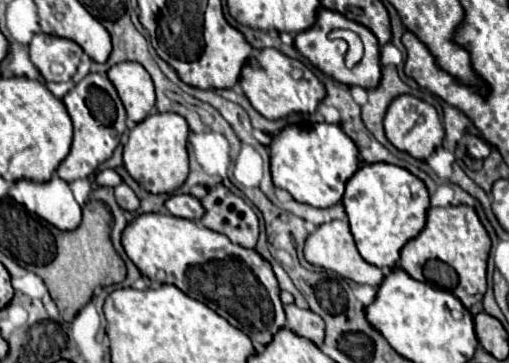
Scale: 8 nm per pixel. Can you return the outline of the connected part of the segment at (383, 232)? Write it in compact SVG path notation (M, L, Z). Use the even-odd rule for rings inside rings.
M372 163L360 167L352 175L342 203L360 255L382 269L398 263L402 247L424 229L426 213L430 209L430 193L424 181L408 169L390 163Z

